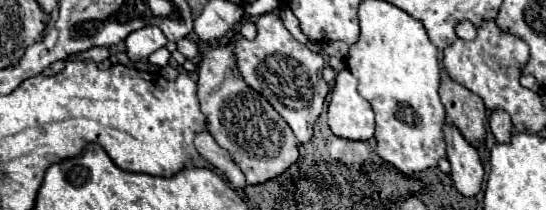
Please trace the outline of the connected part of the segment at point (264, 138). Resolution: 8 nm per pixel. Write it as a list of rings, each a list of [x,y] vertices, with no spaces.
[[[225,44],[225,46],[213,48],[211,52],[207,52],[207,56],[203,58],[203,62],[199,66],[199,74],[197,74],[197,96],[201,102],[201,112],[209,118],[209,134],[217,140],[217,144],[221,148],[225,148],[233,156],[233,162],[247,176],[247,184],[251,184],[251,186],[263,184],[263,182],[283,174],[299,158],[299,154],[297,154],[299,142],[297,142],[293,130],[285,124],[285,120],[273,110],[273,106],[261,94],[253,92],[241,80],[241,76],[237,76],[237,68],[235,68],[235,60],[233,60],[233,46]]]

